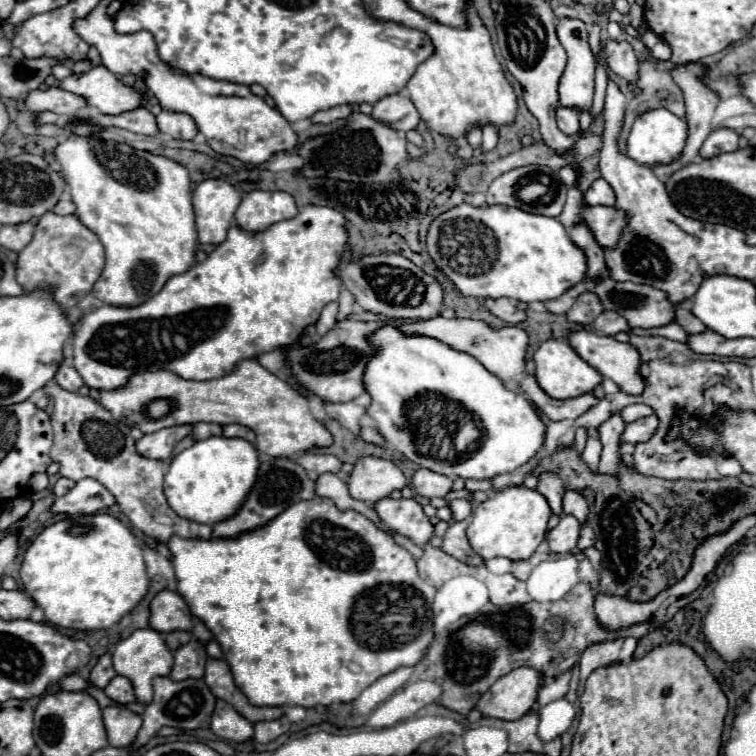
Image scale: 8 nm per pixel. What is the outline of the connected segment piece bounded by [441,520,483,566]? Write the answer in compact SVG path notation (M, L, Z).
M453 522L449 526L449 530L445 532L443 536L443 546L441 550L445 550L449 556L457 558L459 562L463 564L469 564L469 566L483 566L483 560L473 554L471 546L469 546L469 540L465 536L465 530L467 530L467 522Z

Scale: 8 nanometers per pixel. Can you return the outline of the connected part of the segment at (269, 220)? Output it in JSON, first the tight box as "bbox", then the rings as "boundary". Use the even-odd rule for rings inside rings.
{"bbox":[235,190,297,232],"boundary":[[[251,190],[241,200],[235,212],[235,222],[243,230],[261,232],[275,222],[293,218],[295,214],[297,214],[295,200],[287,192]]]}

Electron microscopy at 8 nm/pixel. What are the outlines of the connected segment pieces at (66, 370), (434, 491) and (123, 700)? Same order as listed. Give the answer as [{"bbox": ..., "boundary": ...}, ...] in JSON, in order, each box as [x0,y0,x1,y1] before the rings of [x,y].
[{"bbox":[55,364,83,392],"boundary":[[[61,364],[57,376],[55,376],[55,382],[67,390],[67,392],[77,392],[81,386],[83,386],[83,378],[77,374],[77,370],[73,370],[71,366],[67,364]]]},{"bbox":[413,468,453,498],"boundary":[[[419,468],[413,476],[413,490],[419,496],[427,496],[427,498],[445,496],[451,490],[451,486],[453,486],[453,480],[449,476],[437,474],[427,468]]]},{"bbox":[103,676,135,704],"boundary":[[[115,676],[105,688],[103,692],[117,704],[129,704],[129,702],[135,702],[135,694],[133,694],[133,686],[127,678],[123,676]]]}]

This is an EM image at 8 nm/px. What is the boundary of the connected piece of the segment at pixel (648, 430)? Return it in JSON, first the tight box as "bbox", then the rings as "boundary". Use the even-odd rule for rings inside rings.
{"bbox":[621,414,659,444],"boundary":[[[655,414],[649,416],[649,418],[635,420],[635,422],[631,422],[631,424],[625,426],[625,432],[623,432],[621,440],[623,442],[631,442],[631,444],[647,442],[657,432],[657,426],[659,426],[659,418]]]}

